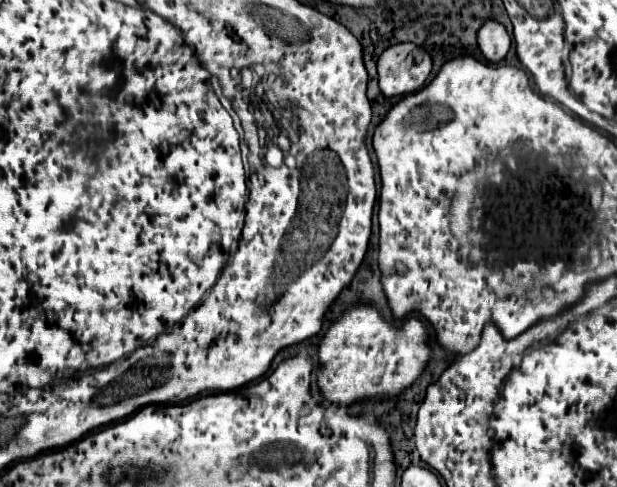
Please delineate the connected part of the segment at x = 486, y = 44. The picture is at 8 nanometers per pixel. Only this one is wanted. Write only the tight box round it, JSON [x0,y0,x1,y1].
[478,21,510,63]

